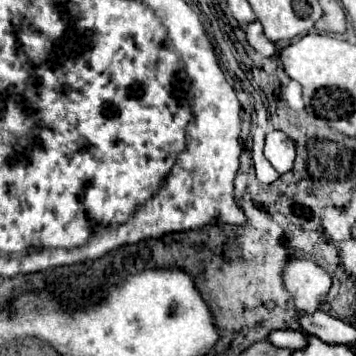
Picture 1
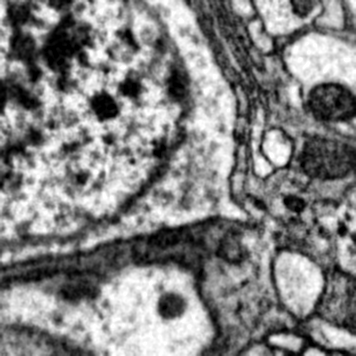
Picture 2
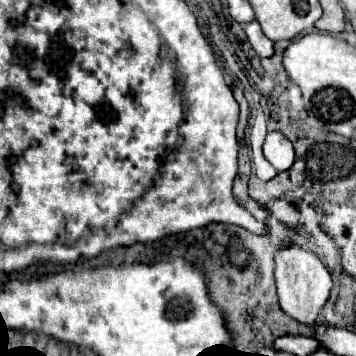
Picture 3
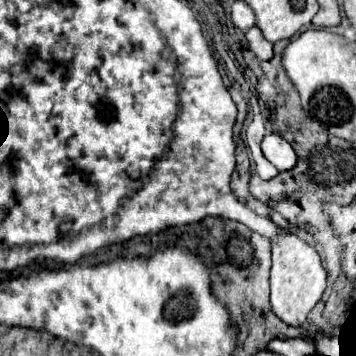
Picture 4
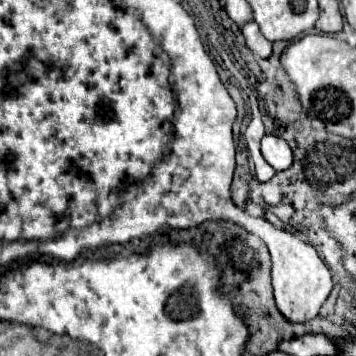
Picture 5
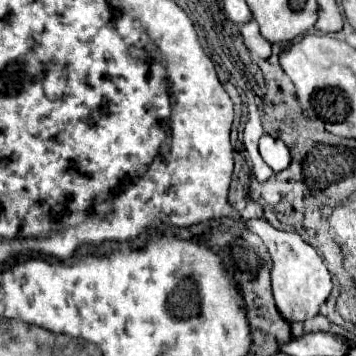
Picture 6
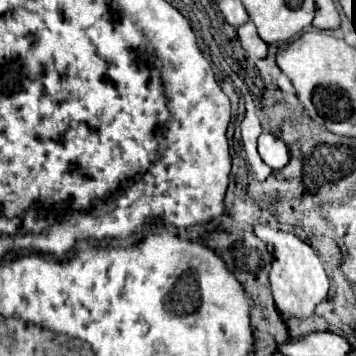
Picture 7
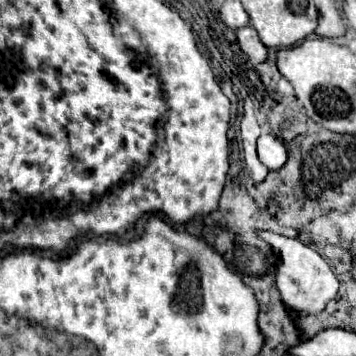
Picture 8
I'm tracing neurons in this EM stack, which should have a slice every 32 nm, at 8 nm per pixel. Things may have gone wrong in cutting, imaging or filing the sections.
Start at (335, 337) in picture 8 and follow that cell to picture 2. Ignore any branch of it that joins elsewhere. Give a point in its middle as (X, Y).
(292, 343)

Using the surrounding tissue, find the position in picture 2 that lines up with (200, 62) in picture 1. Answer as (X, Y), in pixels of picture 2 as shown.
(200, 59)

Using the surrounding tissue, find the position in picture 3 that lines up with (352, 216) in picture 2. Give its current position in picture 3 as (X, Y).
(355, 218)

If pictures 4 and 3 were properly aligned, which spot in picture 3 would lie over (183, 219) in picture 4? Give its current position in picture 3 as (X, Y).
(184, 225)

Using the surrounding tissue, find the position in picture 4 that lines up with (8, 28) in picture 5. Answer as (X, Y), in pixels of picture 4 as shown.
(12, 27)

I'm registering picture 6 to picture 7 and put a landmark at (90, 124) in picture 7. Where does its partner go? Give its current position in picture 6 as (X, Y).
(88, 119)

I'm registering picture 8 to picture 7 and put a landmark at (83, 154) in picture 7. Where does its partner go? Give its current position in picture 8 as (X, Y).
(86, 147)

